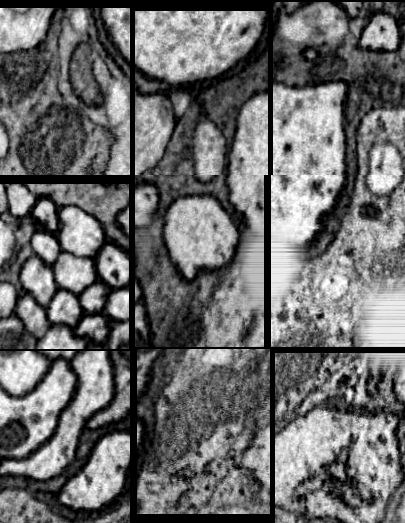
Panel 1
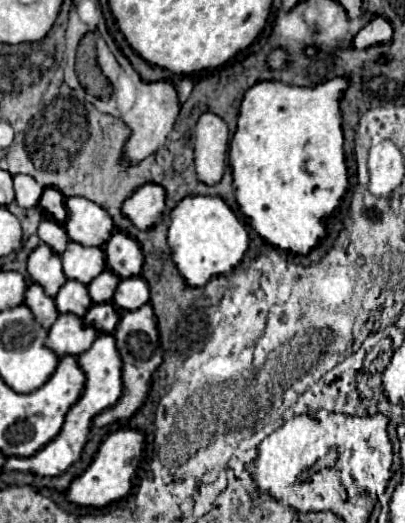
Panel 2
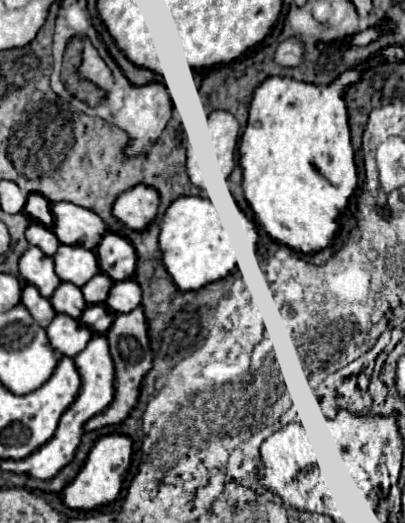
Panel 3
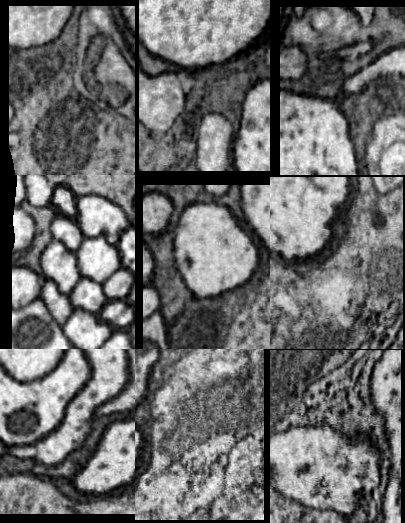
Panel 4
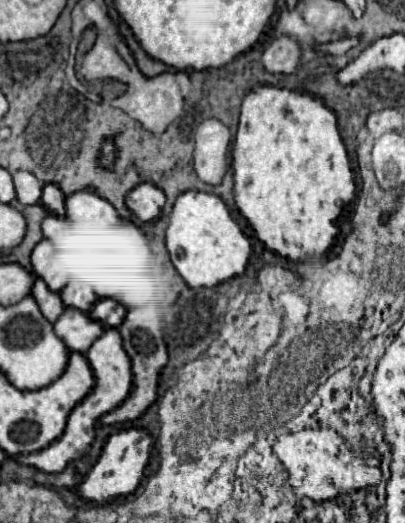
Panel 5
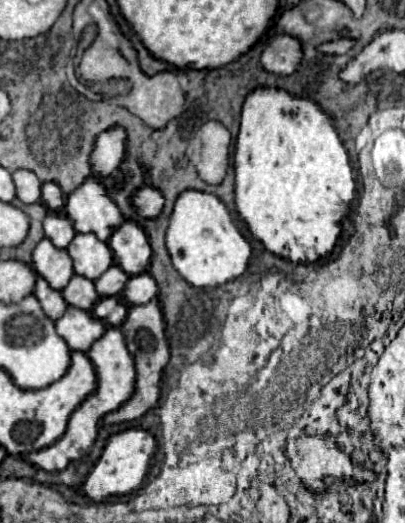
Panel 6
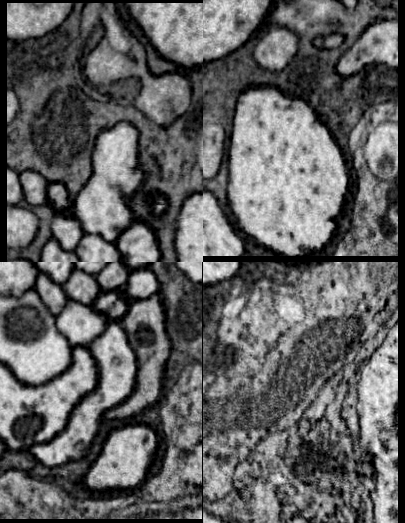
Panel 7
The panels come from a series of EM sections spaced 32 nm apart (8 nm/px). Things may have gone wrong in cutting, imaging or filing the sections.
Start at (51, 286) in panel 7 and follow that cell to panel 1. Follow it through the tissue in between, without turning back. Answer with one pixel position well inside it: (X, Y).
(34, 318)

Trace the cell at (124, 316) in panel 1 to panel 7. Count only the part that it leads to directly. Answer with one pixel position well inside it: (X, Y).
(143, 285)

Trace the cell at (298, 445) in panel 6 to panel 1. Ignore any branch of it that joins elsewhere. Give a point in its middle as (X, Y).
(302, 451)

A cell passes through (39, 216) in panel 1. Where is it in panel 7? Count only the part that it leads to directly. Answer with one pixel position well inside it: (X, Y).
(58, 194)

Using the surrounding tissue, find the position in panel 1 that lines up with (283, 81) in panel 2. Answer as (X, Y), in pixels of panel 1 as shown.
(285, 83)

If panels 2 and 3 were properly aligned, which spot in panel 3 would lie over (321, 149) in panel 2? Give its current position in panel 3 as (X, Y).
(329, 146)

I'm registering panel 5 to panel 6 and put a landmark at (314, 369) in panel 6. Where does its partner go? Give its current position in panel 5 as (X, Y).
(314, 369)

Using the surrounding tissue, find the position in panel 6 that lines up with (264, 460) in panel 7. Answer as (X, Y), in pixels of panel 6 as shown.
(272, 460)

